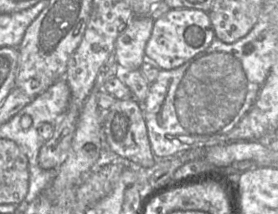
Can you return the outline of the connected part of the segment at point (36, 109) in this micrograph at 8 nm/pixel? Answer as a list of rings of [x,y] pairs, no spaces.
[[[60,79],[46,91],[36,96],[18,113],[28,114],[32,118],[34,127],[38,123],[54,124],[57,118],[66,110],[71,91],[65,79]]]

